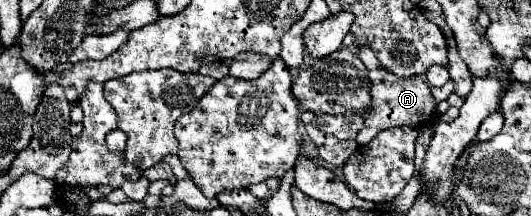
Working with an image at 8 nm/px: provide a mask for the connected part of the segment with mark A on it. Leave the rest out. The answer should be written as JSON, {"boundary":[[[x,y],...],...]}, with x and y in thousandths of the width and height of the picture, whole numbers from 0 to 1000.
{"boundary":[[[678,227],[674,264],[693,310],[697,384],[701,384],[701,468],[697,468],[693,514],[685,523],[685,597],[670,634],[674,671],[693,671],[693,653],[701,653],[716,606],[746,588],[746,579],[791,579],[791,588],[798,588],[798,579],[817,569],[821,477],[814,458],[806,384],[795,356],[757,366],[757,356],[731,338],[727,319],[716,319],[716,301],[708,301],[708,255],[701,245],[701,227]]]}

